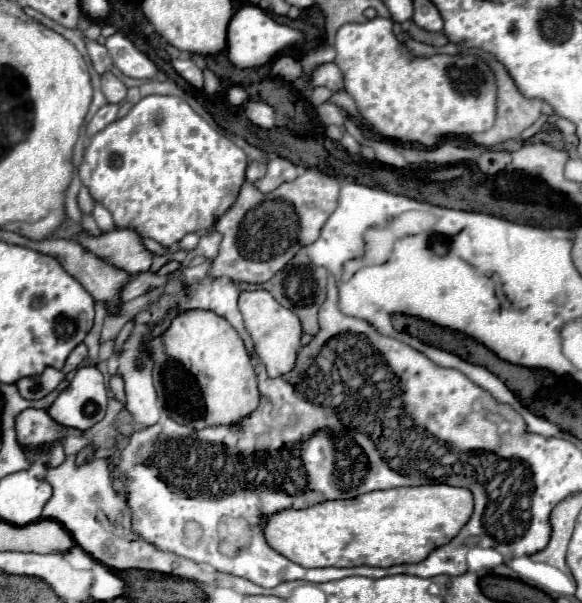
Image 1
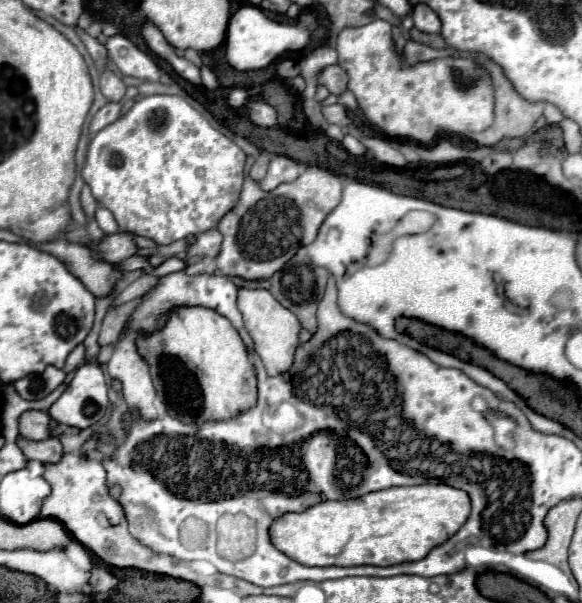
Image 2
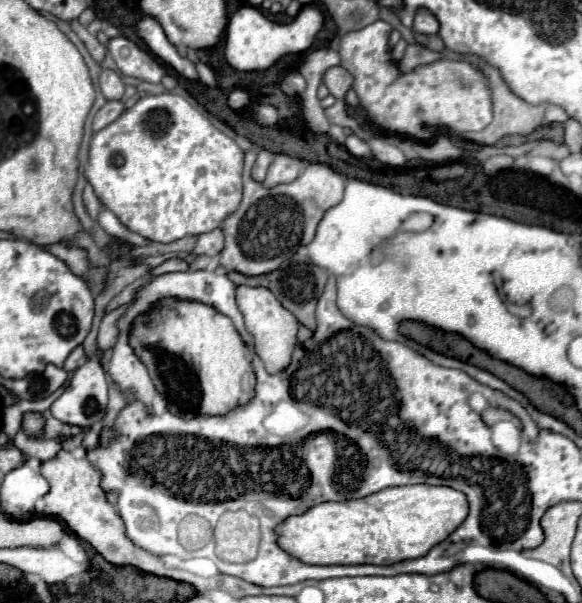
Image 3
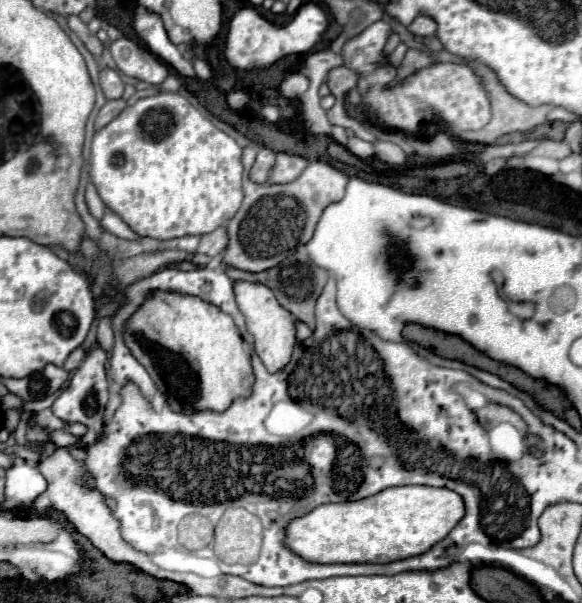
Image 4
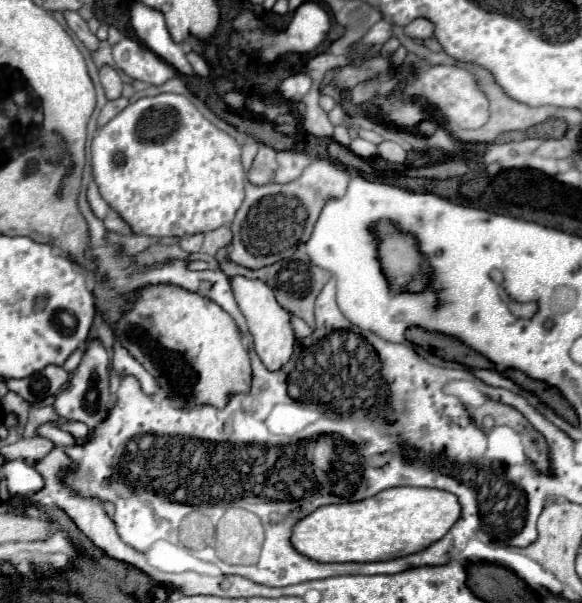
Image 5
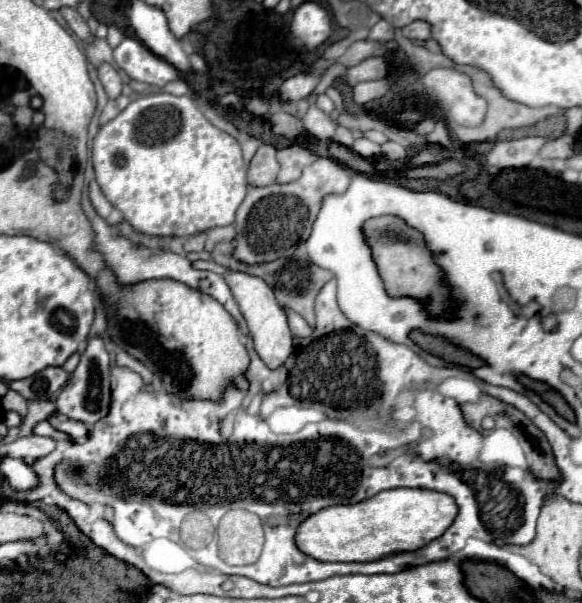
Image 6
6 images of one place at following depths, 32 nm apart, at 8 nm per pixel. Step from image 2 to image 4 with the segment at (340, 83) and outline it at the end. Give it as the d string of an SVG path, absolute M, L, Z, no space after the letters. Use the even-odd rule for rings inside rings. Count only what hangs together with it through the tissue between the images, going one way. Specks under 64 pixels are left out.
M344 66L332 68L326 76L326 84L328 84L330 92L336 96L336 100L344 100L346 92L356 86L356 80L358 80L358 76Z

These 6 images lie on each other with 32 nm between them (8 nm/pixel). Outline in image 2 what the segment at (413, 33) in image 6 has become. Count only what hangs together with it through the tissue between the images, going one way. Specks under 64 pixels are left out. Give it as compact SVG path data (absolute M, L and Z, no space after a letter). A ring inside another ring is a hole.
M418 2L414 6L412 20L414 20L414 26L422 32L440 32L440 28L442 28L442 20L438 18L438 14L424 2Z

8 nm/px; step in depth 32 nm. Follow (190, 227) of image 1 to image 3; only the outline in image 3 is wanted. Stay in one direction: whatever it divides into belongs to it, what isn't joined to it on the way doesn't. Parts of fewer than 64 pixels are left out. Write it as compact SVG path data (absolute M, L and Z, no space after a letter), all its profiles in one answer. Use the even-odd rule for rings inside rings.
M164 92L140 98L132 108L122 112L118 120L94 134L84 176L92 184L102 206L112 210L128 230L148 240L168 244L184 236L198 236L218 228L224 218L238 208L242 198L242 168L244 152L232 138L214 128L210 120L182 96Z

